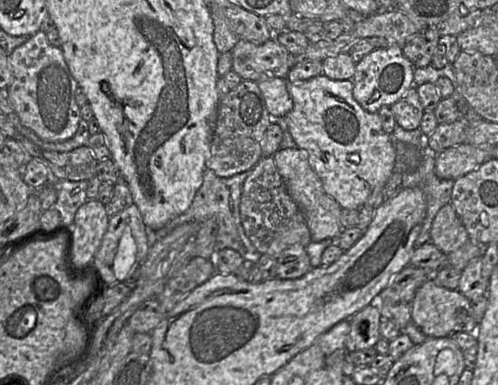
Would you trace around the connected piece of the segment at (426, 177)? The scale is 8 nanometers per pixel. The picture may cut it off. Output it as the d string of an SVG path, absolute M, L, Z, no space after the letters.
M426 147L419 166L402 174L402 188L420 188L426 198L426 215L415 240L415 247L430 242L432 222L438 211L451 202L454 180L441 179L435 174L435 154Z

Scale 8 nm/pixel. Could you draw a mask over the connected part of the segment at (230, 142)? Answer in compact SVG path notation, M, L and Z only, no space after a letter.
M242 80L219 101L206 168L224 178L250 171L262 158L262 140L270 124L271 116L257 83Z

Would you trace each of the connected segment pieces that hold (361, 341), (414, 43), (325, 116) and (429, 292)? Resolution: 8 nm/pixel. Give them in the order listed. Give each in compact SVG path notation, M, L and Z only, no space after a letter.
M372 303L354 314L349 319L350 332L345 342L347 353L374 347L381 338L381 320L377 303Z
M426 28L410 36L403 46L404 56L414 68L431 64L432 56L439 45L440 35L435 28Z
M321 74L307 81L287 82L287 89L293 108L284 119L296 148L307 152L308 162L320 178L325 192L341 208L360 209L375 187L386 185L396 164L394 140L383 130L378 113L367 112L355 101L352 79L332 80Z
M434 280L425 282L411 302L411 320L427 337L449 337L456 332L475 333L479 323L473 317L470 301L457 289L439 286Z

